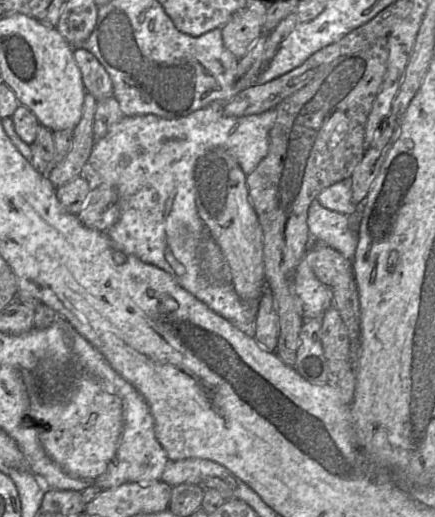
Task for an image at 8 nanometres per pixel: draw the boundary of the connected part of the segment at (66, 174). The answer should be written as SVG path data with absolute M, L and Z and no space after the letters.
M86 92L81 119L73 129L72 146L68 154L47 174L48 179L56 188L80 176L83 167L88 162L95 143L93 126L96 105L95 97Z

